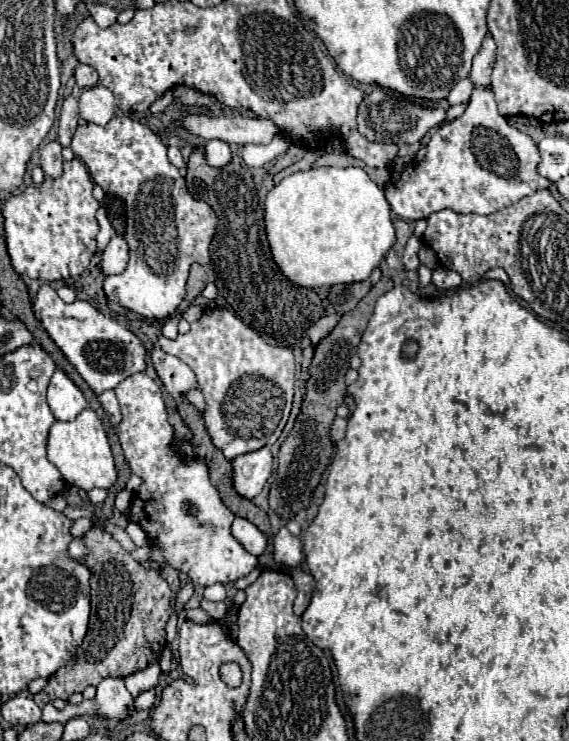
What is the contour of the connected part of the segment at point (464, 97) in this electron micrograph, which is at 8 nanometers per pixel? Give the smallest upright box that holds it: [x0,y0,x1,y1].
[448,77,474,105]

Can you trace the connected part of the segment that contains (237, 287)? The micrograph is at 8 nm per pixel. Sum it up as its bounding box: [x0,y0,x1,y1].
[186,145,324,345]

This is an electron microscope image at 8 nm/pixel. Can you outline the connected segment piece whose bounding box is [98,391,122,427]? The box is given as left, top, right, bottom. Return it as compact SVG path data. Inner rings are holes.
M104 391L102 395L98 395L98 401L102 403L104 411L108 413L108 417L110 417L110 423L116 427L116 425L120 423L122 415L120 415L120 405L118 405L118 399L116 399L114 391Z

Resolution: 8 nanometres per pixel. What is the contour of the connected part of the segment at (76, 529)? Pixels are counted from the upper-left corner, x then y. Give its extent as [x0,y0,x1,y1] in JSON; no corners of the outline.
[70,517,92,537]

